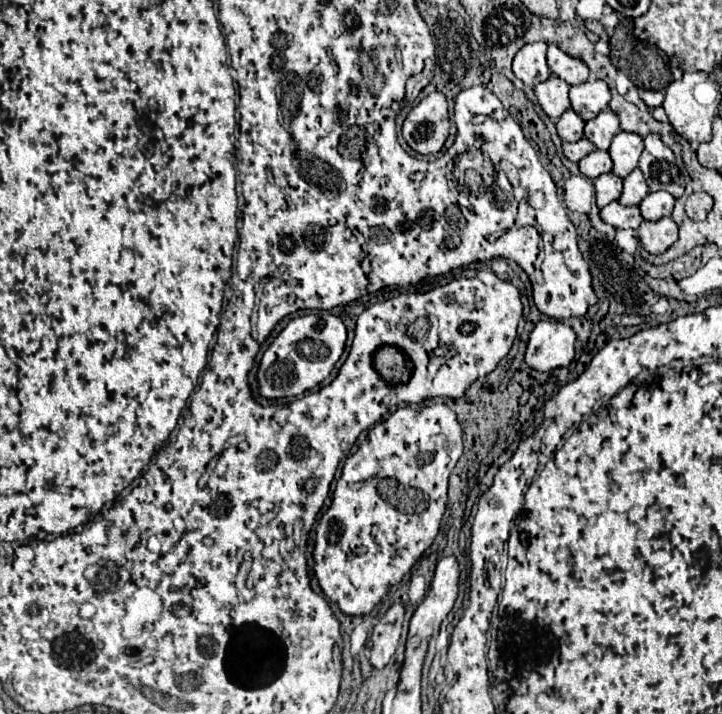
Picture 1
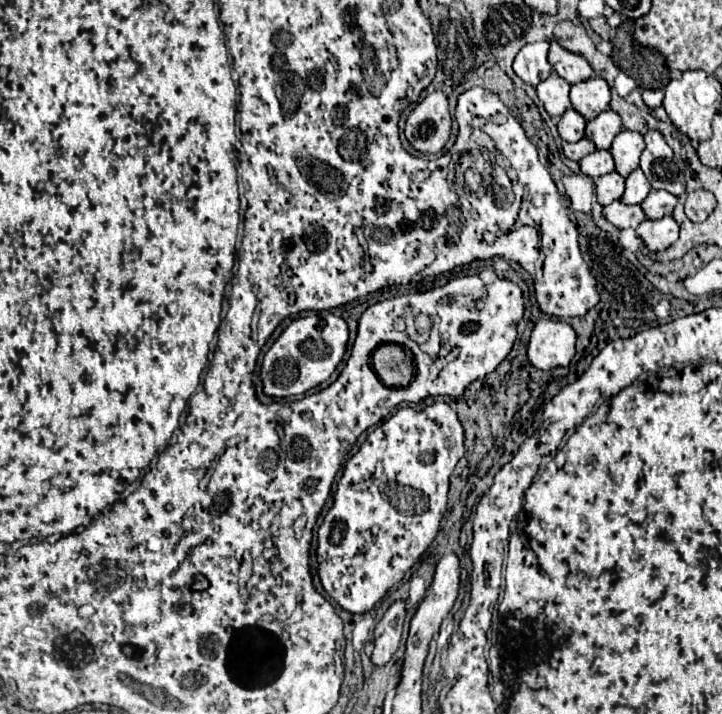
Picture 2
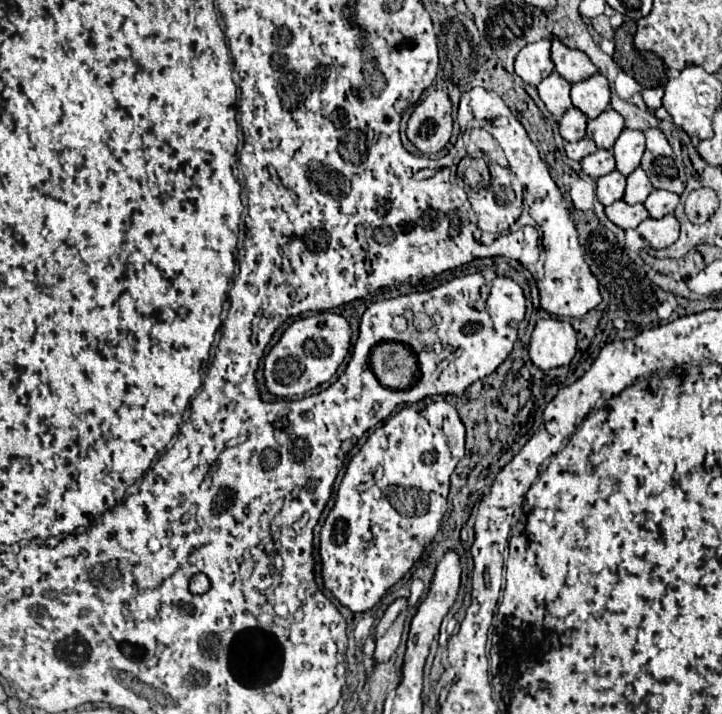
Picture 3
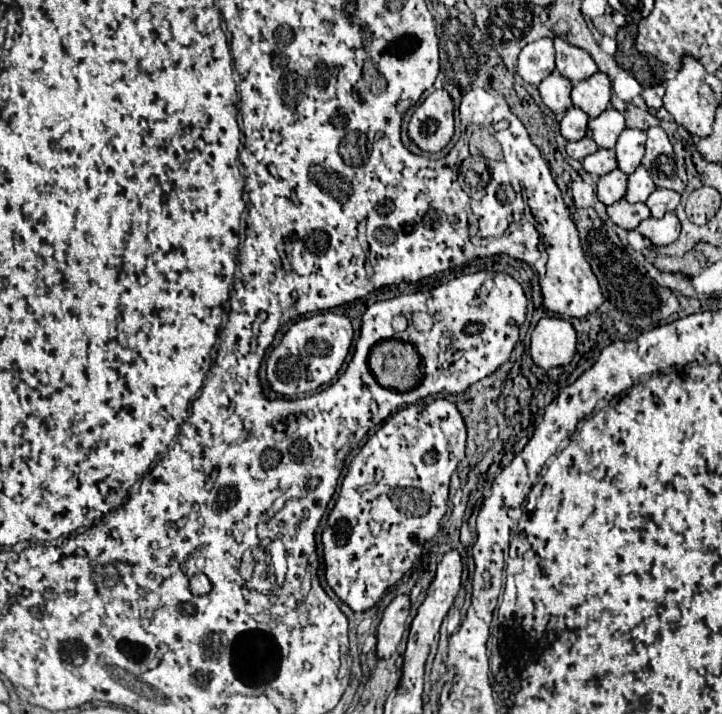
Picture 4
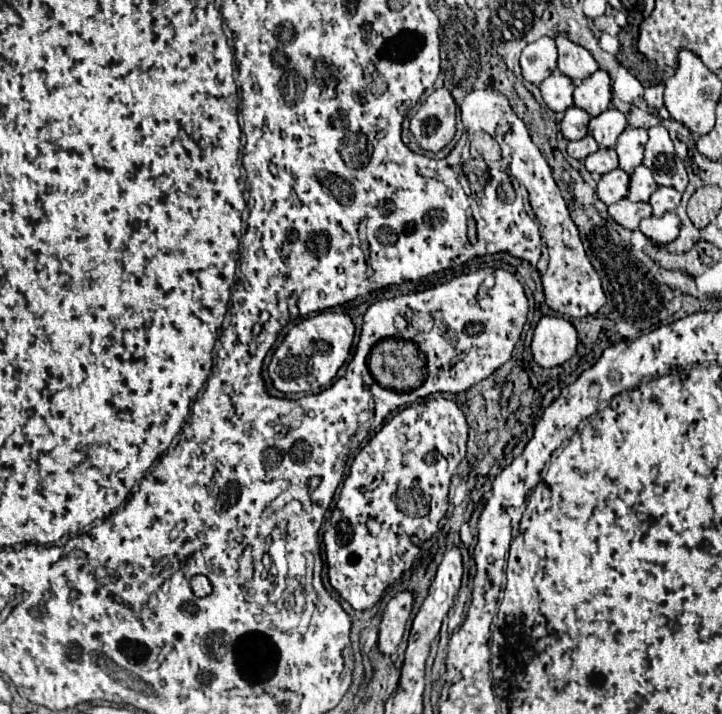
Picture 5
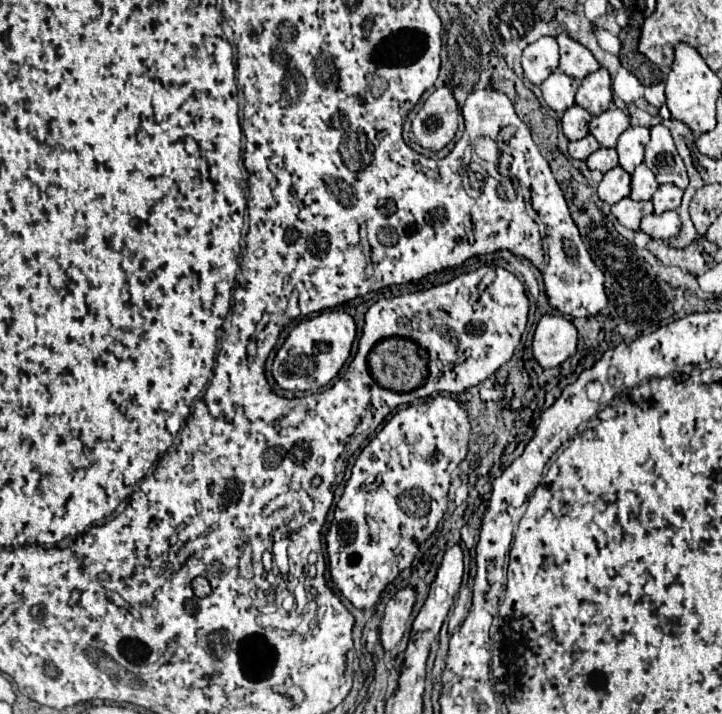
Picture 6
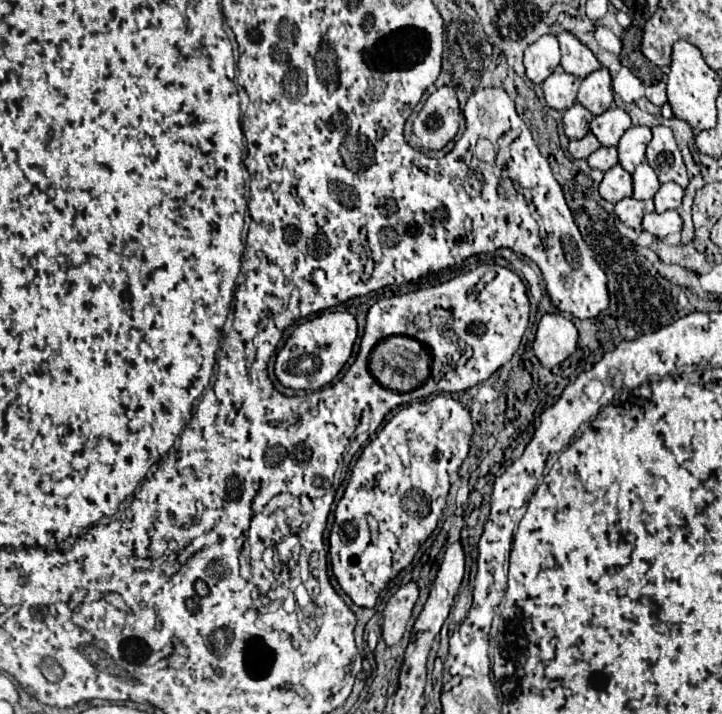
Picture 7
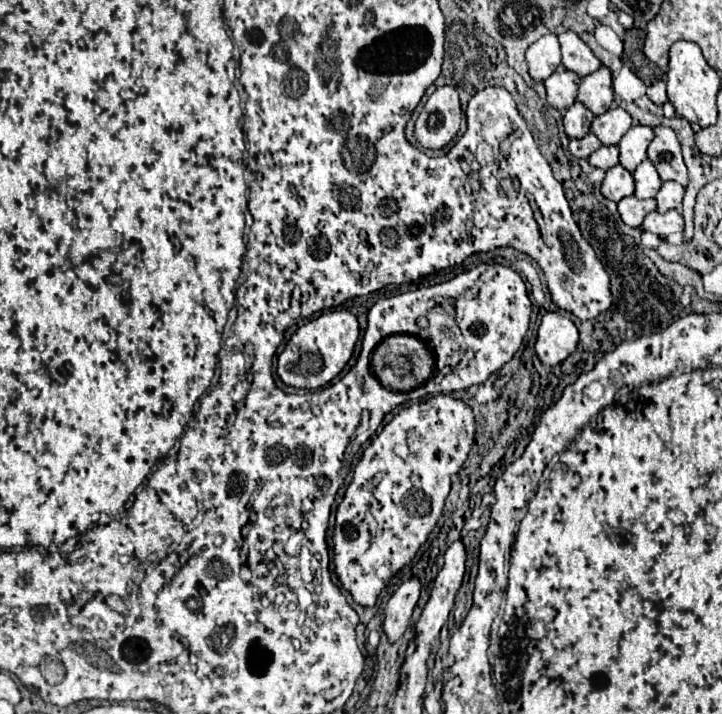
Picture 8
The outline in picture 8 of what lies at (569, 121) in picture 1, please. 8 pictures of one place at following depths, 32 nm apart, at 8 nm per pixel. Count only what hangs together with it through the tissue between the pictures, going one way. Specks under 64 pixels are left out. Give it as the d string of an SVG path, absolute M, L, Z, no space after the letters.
M574 102L572 108L568 108L564 114L564 132L568 134L568 138L584 138L590 132L592 120L594 114L584 108L584 104Z

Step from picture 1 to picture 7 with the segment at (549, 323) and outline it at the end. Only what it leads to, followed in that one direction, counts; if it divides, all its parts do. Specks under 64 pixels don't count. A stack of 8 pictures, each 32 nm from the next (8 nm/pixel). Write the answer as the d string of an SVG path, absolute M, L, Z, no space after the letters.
M544 314L538 322L532 350L542 366L552 368L574 354L576 340L578 330L572 320L562 314Z

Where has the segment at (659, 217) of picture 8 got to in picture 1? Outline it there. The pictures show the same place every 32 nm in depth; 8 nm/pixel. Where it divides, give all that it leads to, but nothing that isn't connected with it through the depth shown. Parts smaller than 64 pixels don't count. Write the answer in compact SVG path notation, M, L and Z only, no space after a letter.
M662 218L658 222L642 222L638 228L638 240L646 252L662 254L678 240L678 226L672 218Z

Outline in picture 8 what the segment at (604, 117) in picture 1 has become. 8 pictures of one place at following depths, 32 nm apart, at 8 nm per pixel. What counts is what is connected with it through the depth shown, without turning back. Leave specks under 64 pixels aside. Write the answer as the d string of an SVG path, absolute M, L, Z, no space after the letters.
M614 106L592 120L592 132L604 146L616 146L630 128L632 128L632 118L620 106Z

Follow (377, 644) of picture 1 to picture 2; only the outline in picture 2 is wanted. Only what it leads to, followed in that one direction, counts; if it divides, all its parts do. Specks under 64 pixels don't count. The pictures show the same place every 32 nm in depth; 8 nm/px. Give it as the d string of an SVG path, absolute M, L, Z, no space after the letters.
M394 602L388 612L382 616L382 620L374 628L374 652L370 656L374 666L384 666L392 654L398 650L400 634L402 634L402 622L404 622L404 602Z

